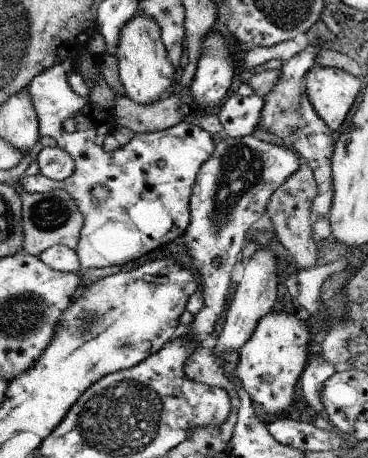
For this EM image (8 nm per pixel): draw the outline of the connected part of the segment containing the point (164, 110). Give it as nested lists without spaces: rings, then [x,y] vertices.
[[[175,93],[149,105],[139,105],[127,96],[119,97],[113,109],[114,124],[127,127],[136,134],[165,131],[182,121],[179,112],[182,102],[180,96]]]

